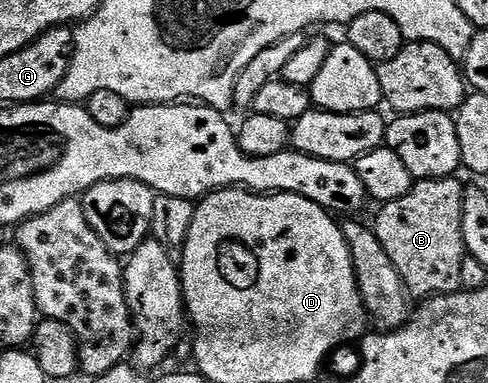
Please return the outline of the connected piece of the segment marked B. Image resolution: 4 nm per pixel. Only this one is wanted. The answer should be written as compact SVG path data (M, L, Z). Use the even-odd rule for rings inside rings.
M451 176L444 177L443 179L435 179L434 181L417 181L411 187L411 191L407 195L403 195L403 199L384 202L384 204L378 208L381 210L377 213L377 225L375 224L377 238L379 239L379 243L383 243L383 251L387 251L387 259L391 259L391 263L395 263L395 271L399 271L406 290L408 290L414 298L432 299L446 293L462 292L460 268L463 267L463 261L467 254L465 244L463 243L463 203L461 202L461 198L465 196L466 186L464 184L460 185L457 180L458 178L456 176Z

